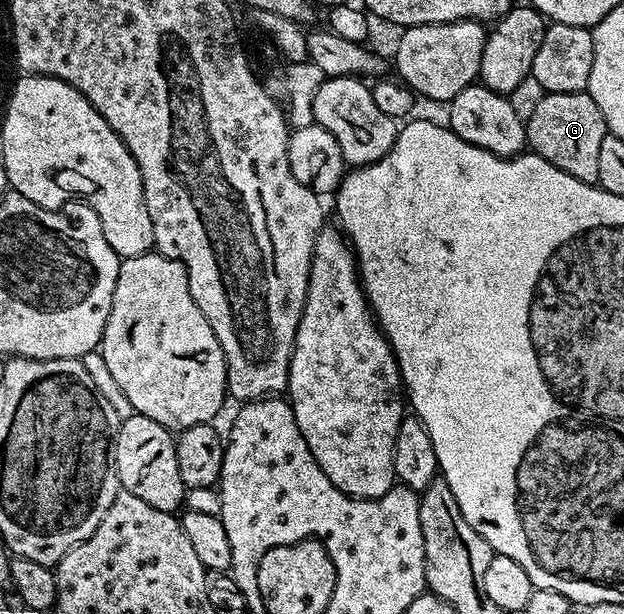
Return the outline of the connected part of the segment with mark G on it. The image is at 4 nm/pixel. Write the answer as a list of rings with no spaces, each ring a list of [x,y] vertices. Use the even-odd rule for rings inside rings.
[[[545,93],[533,105],[525,121],[525,140],[532,152],[547,163],[567,171],[575,179],[597,185],[599,179],[599,147],[606,135],[605,120],[590,93]]]

